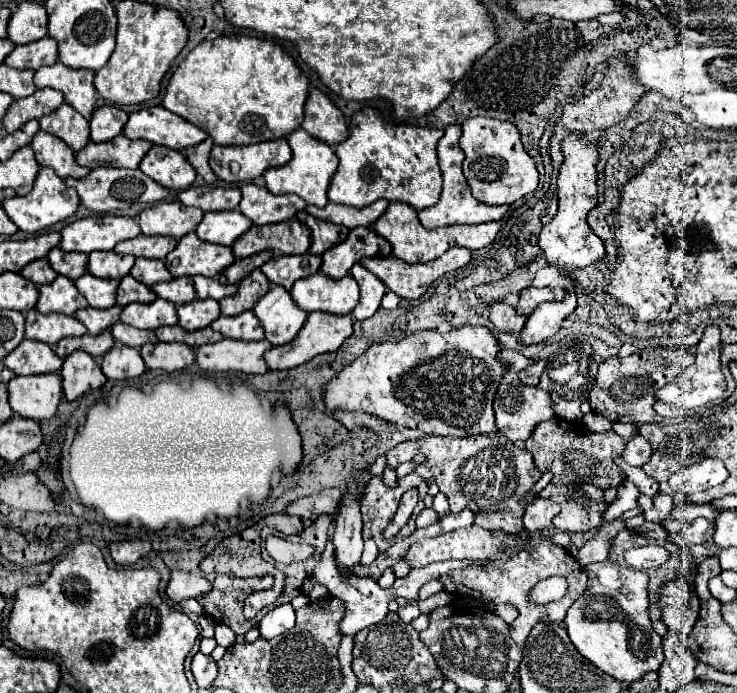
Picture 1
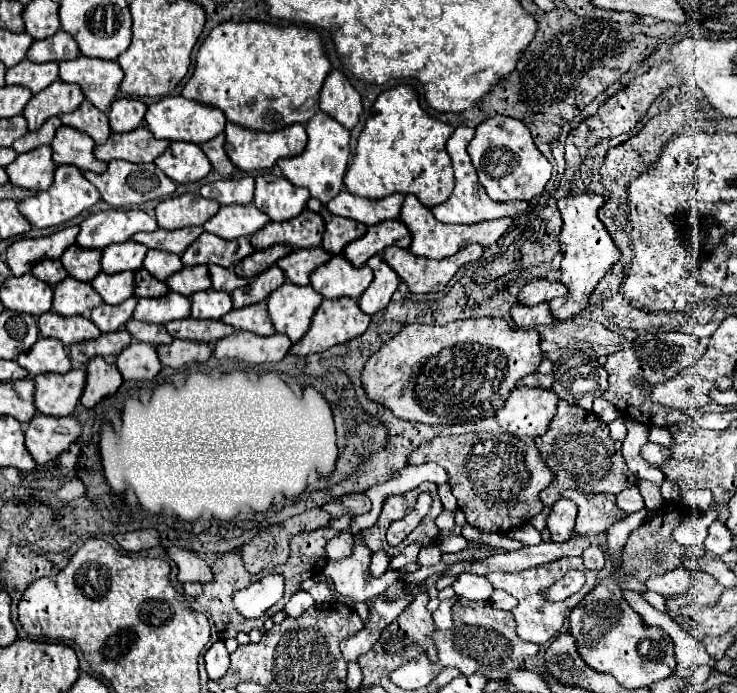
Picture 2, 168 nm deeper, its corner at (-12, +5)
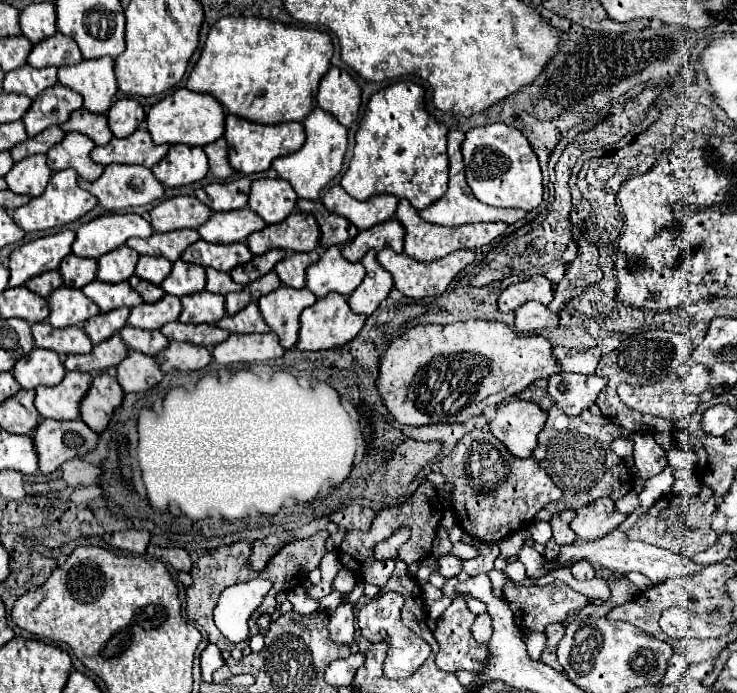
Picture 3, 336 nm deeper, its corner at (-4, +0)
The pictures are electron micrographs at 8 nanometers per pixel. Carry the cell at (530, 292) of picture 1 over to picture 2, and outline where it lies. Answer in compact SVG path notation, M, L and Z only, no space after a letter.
M534 279L534 281L526 283L524 289L518 293L518 301L522 305L536 305L536 303L544 303L544 301L550 301L554 297L564 297L564 295L568 295L566 285L562 285L558 281Z

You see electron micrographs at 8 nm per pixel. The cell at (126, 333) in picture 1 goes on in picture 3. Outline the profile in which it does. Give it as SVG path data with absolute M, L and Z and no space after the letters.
M124 326L120 330L120 336L132 350L144 352L148 356L156 356L160 350L168 346L168 338L160 330L142 330L142 328Z

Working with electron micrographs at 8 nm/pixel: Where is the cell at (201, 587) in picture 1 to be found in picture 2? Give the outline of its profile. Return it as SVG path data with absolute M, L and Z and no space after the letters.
M178 547L168 549L168 557L178 565L178 581L196 581L196 583L208 583L212 581L212 569L206 565L204 559L200 559L192 551L184 551Z

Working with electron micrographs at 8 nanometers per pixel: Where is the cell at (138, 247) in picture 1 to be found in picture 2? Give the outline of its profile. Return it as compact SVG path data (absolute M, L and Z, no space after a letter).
M184 227L176 231L166 231L166 229L156 229L152 233L136 233L132 239L146 245L148 249L160 249L168 253L182 255L186 247L200 237L204 229L202 227Z

